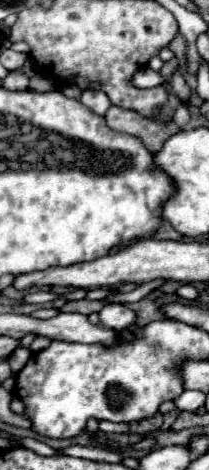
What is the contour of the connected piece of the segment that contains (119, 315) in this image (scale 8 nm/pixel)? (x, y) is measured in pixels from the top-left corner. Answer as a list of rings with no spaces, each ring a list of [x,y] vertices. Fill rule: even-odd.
[[[109,304],[105,306],[101,312],[99,312],[99,318],[101,318],[101,324],[105,328],[111,328],[111,330],[129,330],[137,324],[137,314],[133,310],[129,310],[125,304]]]

